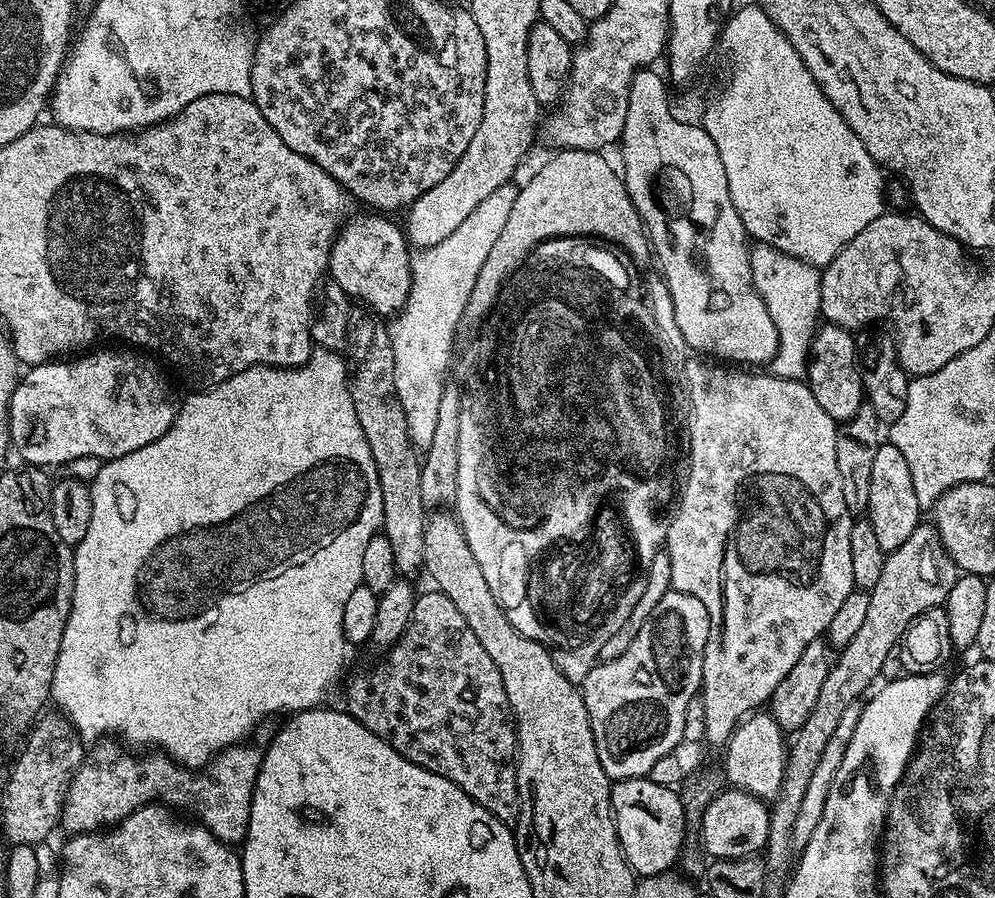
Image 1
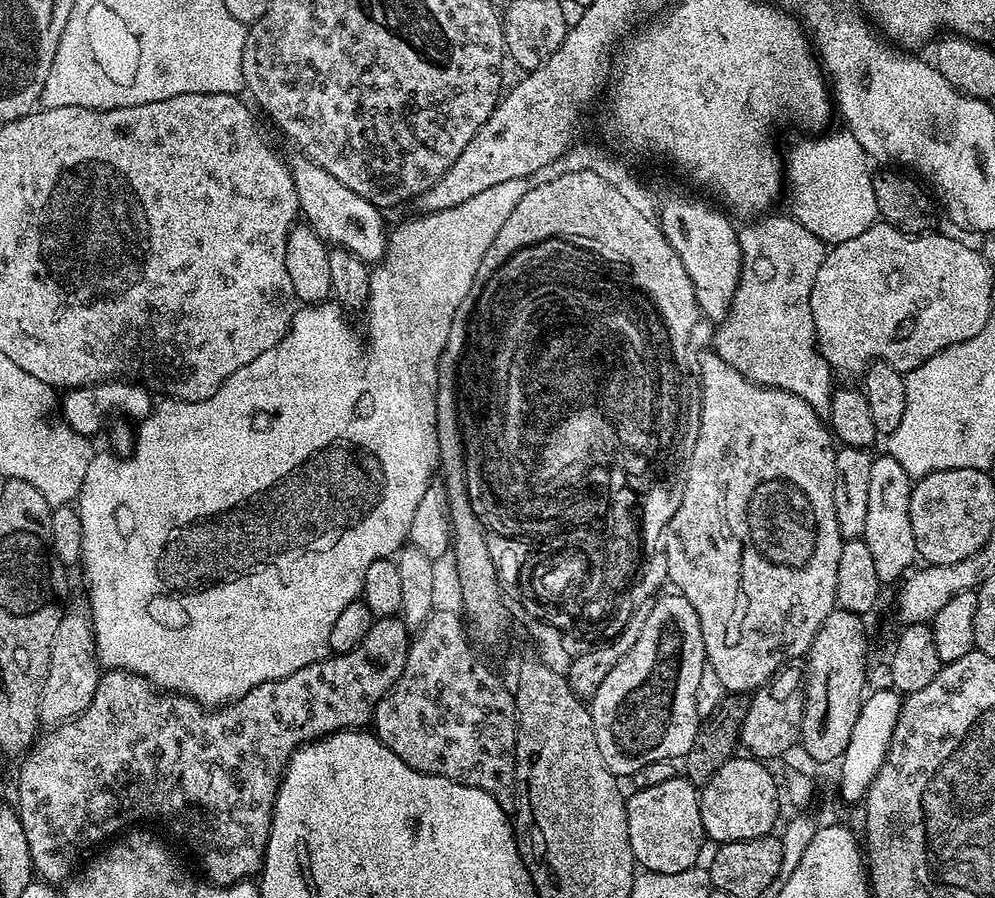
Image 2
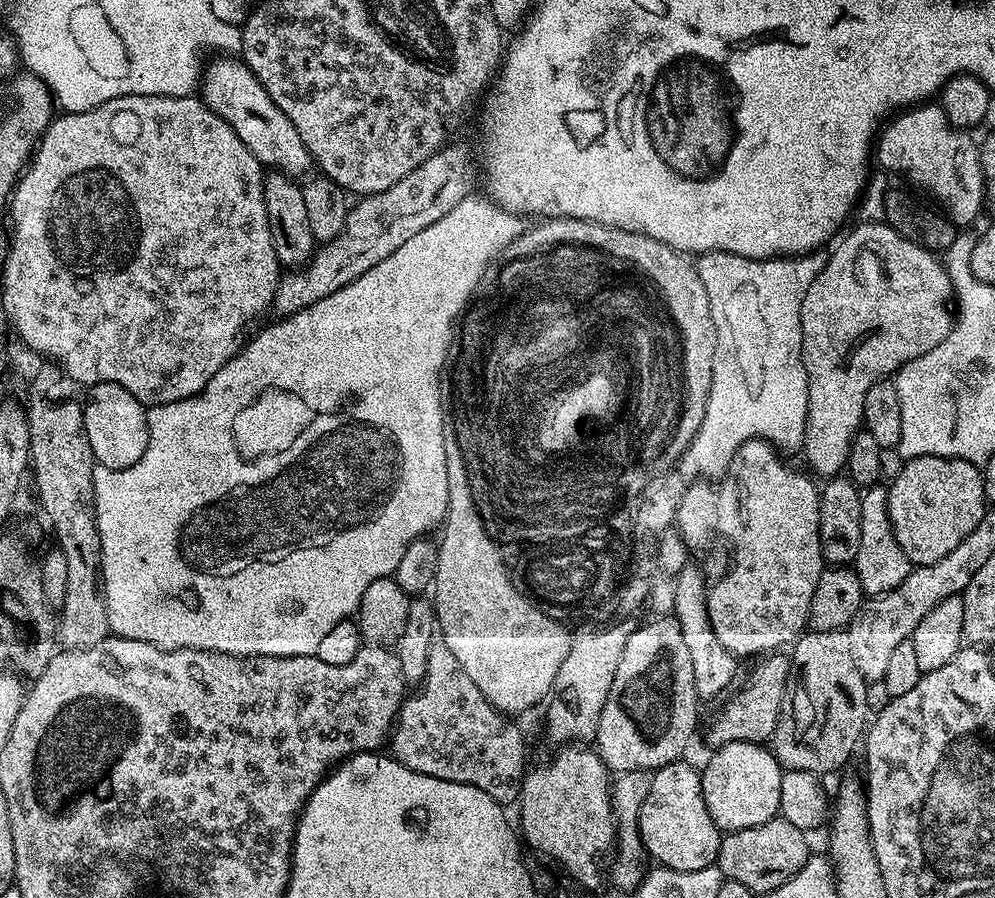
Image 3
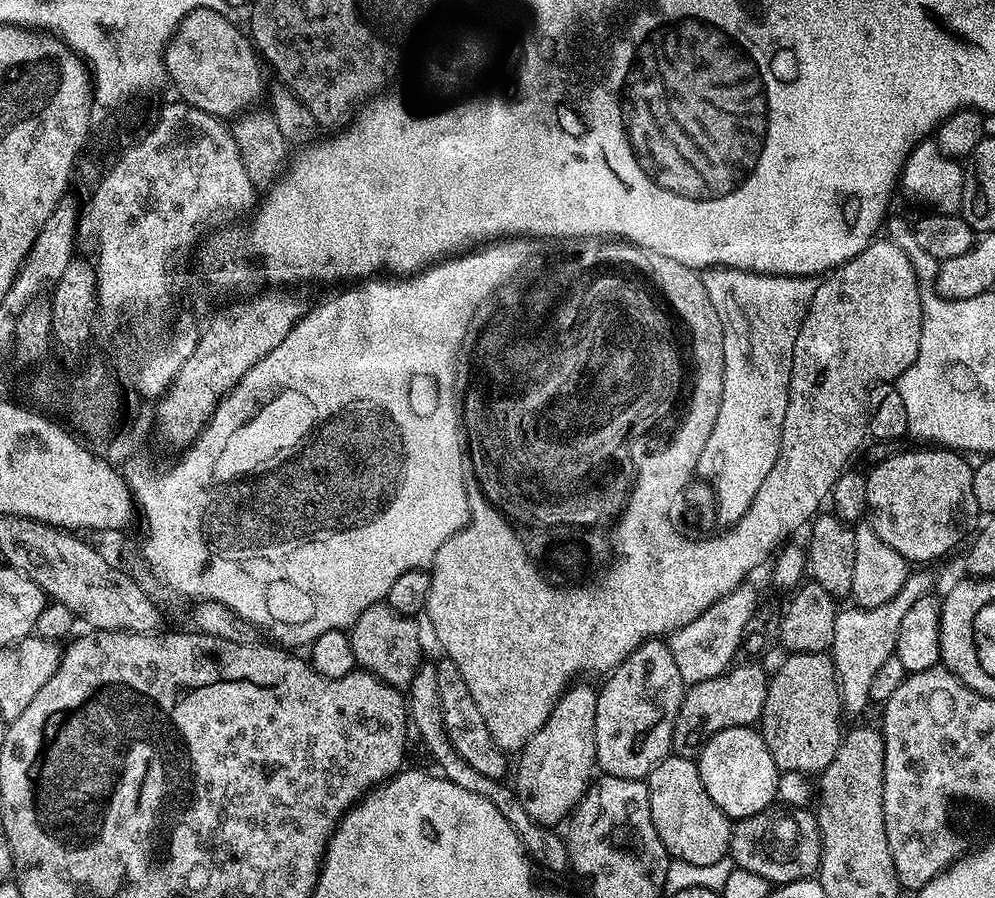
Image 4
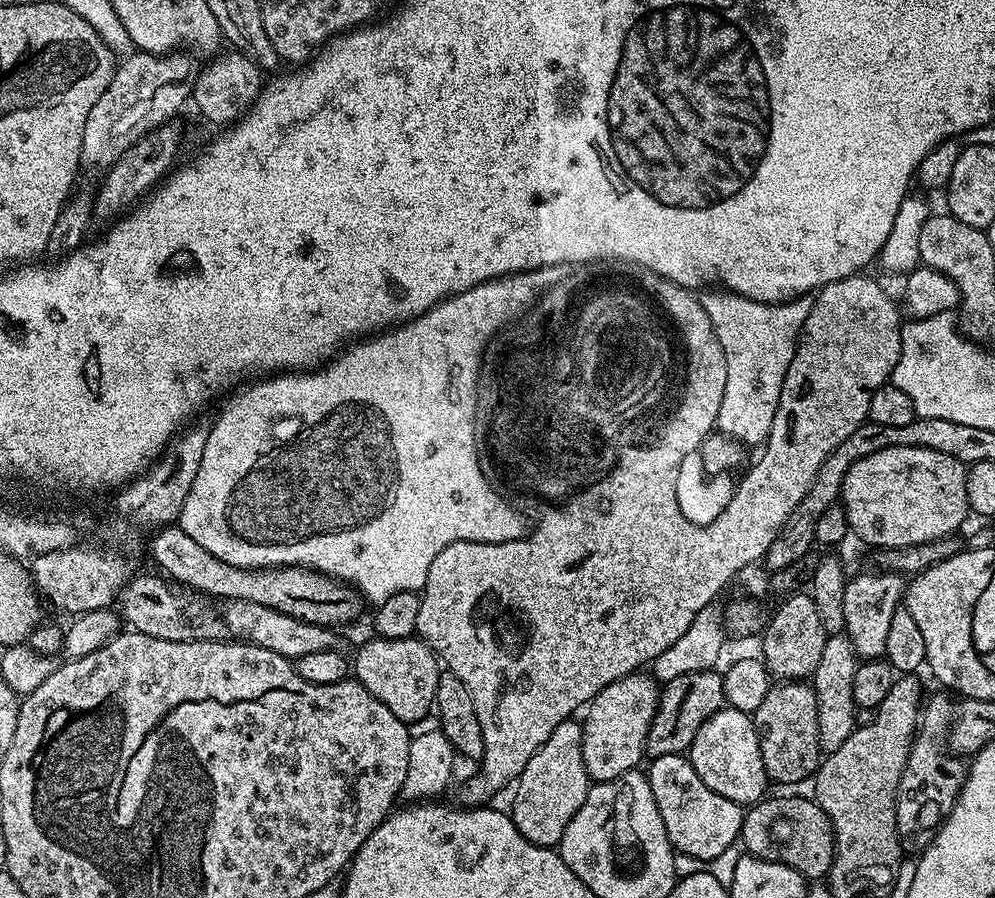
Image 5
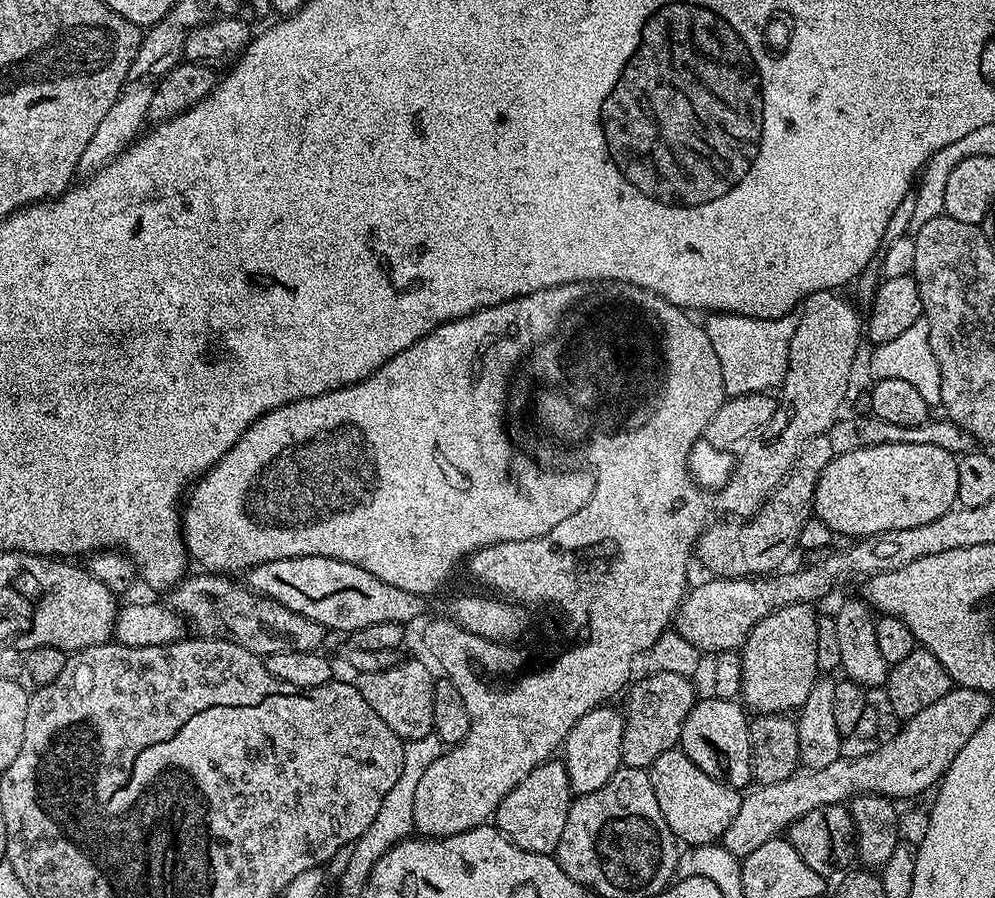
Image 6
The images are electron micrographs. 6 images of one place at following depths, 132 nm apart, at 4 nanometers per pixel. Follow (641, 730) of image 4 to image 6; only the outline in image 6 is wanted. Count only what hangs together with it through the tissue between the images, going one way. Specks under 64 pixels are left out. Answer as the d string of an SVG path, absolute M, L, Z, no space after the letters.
M601 706L582 714L570 730L562 745L562 763L568 781L576 796L585 796L594 790L602 790L606 782L622 767L620 762L620 743L622 742L622 716L609 706Z

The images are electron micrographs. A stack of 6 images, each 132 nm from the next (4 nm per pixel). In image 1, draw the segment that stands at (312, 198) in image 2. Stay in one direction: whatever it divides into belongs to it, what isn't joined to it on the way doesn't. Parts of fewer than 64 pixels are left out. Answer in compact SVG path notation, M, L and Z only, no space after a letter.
M384 214L370 215L374 216L349 219L343 225L330 250L327 275L353 301L361 300L365 309L381 318L391 318L404 307L412 292L412 252L408 237L397 221L395 224L387 220Z

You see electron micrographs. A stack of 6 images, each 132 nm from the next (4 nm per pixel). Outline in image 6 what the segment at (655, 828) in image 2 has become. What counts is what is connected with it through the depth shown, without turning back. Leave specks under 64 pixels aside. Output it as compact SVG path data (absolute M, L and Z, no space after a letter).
M682 750L658 754L647 774L654 786L654 798L658 798L658 810L662 810L666 826L670 826L672 835L685 845L717 843L738 815L741 793L698 770L698 766L694 766Z

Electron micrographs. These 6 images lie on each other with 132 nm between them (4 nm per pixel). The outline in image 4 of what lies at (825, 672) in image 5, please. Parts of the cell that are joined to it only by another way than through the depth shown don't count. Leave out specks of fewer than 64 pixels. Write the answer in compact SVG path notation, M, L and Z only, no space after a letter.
M916 570L909 575L900 593L890 602L882 602L882 606L873 608L841 607L834 618L834 642L830 655L836 667L836 679L840 686L840 702L845 713L859 717L870 702L870 682L874 682L874 674L886 662L886 658L894 655L898 642L898 630L902 627L902 618L906 610L918 602L918 598L929 595L933 591L932 576L928 570Z

